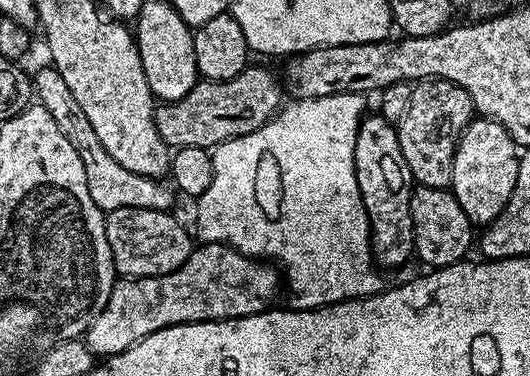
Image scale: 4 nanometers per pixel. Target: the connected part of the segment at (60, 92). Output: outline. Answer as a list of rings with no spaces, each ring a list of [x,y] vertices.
[[[54,67],[39,69],[33,73],[33,93],[38,104],[53,115],[53,123],[61,127],[61,135],[73,143],[73,151],[81,155],[81,167],[85,167],[85,183],[89,187],[89,195],[93,203],[102,209],[104,214],[117,211],[121,207],[141,207],[142,209],[162,209],[170,210],[177,193],[166,180],[137,175],[133,171],[128,171],[101,147],[101,139],[97,139],[97,134],[93,131],[93,123],[89,123],[89,118],[85,116],[85,111],[81,111],[77,99],[73,99],[73,91],[65,84],[65,79]]]

